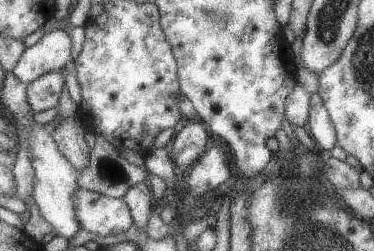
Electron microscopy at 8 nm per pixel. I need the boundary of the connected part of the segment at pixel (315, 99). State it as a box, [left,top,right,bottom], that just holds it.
[308,92,336,150]

